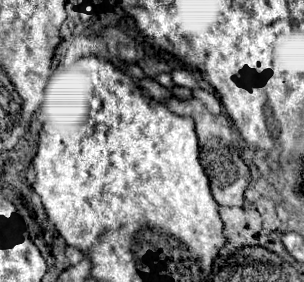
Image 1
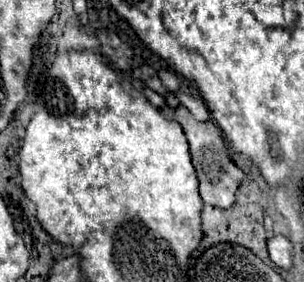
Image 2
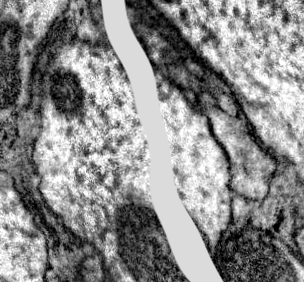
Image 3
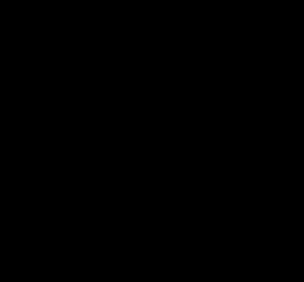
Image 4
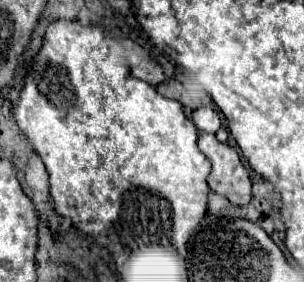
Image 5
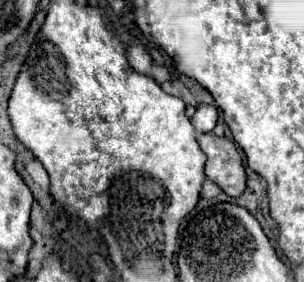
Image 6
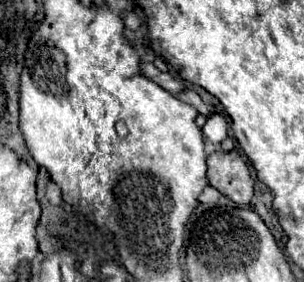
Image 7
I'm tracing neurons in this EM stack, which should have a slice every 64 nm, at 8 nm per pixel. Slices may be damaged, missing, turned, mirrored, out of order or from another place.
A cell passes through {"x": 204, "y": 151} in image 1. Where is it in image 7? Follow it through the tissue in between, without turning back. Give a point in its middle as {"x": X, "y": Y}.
{"x": 226, "y": 172}

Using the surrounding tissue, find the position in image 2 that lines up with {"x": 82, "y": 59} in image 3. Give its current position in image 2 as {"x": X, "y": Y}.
{"x": 70, "y": 61}

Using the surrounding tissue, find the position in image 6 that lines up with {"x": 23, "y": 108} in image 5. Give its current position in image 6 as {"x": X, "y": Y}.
{"x": 16, "y": 99}

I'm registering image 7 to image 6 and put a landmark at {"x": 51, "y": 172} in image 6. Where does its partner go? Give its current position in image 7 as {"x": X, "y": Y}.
{"x": 59, "y": 185}

